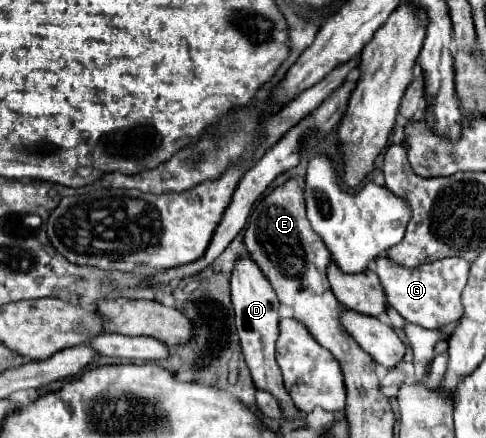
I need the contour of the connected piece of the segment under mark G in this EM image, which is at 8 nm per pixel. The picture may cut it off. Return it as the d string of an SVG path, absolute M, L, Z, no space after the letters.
M380 256L374 262L374 272L378 274L384 286L388 304L394 310L398 310L398 314L404 320L428 330L438 330L450 322L458 322L460 314L464 314L460 294L466 286L468 270L470 270L470 264L456 256L442 258L432 264L424 264L416 268L404 268L386 256Z

